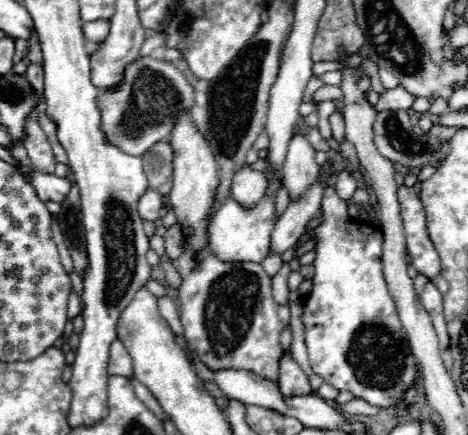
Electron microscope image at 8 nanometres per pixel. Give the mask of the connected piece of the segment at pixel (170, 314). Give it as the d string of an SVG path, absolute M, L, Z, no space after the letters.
M163 296L159 298L159 312L163 314L163 318L167 320L167 324L171 326L173 332L177 332L177 334L183 332L181 322L179 322L179 310L171 298L163 298Z

